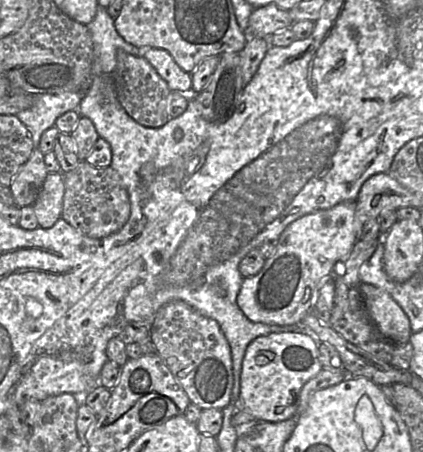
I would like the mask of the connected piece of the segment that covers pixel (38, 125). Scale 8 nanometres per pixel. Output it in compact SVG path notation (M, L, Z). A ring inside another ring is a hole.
M63 92L60 94L30 94L32 105L16 116L27 127L34 148L38 148L42 134L55 125L58 117L77 110L87 92Z

